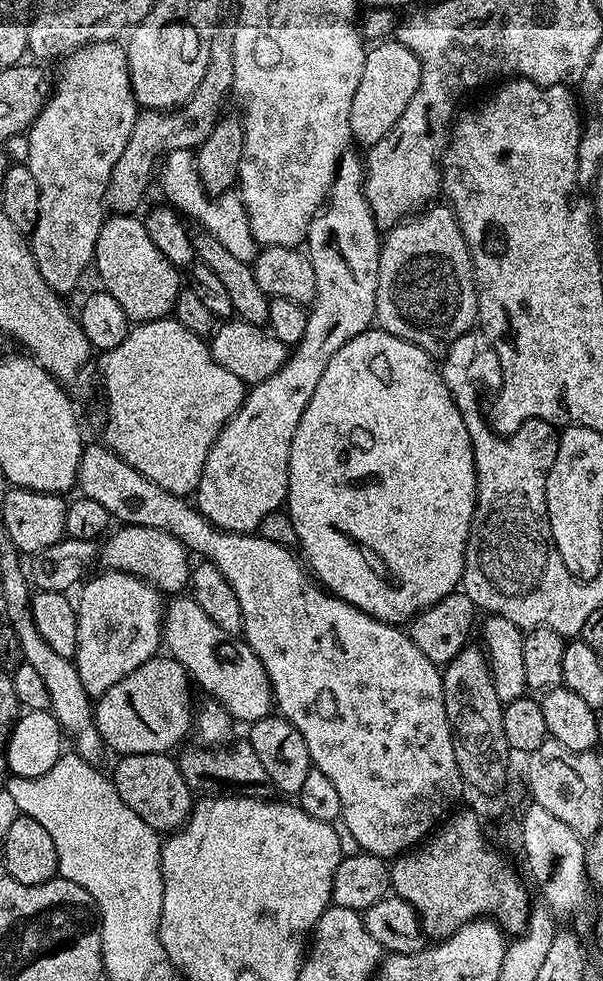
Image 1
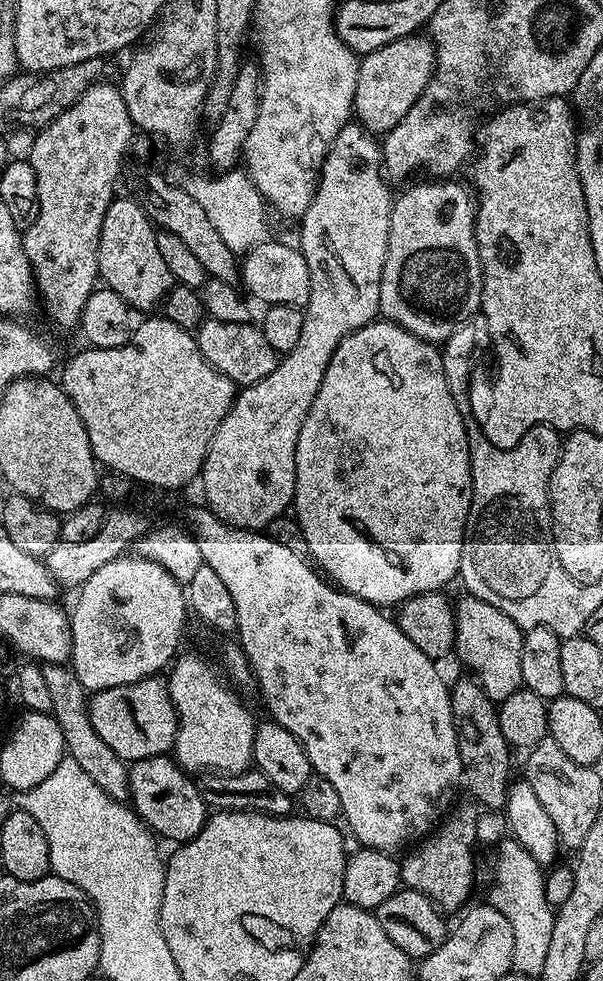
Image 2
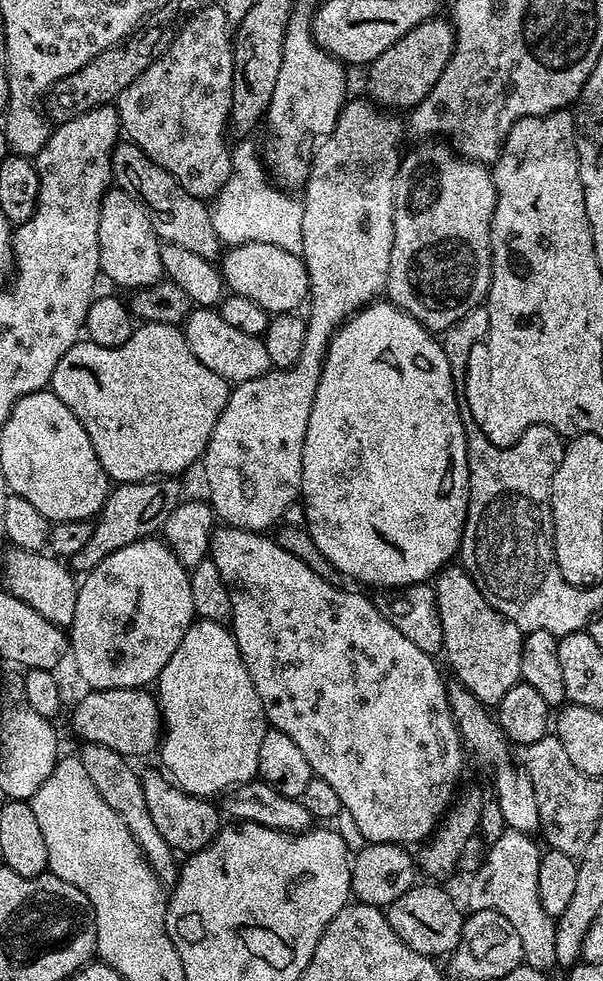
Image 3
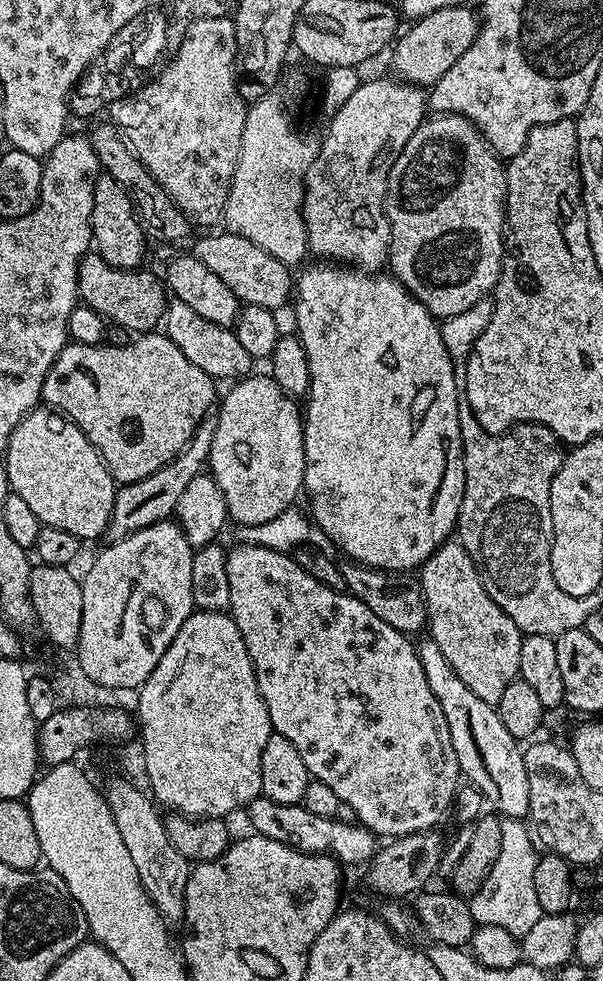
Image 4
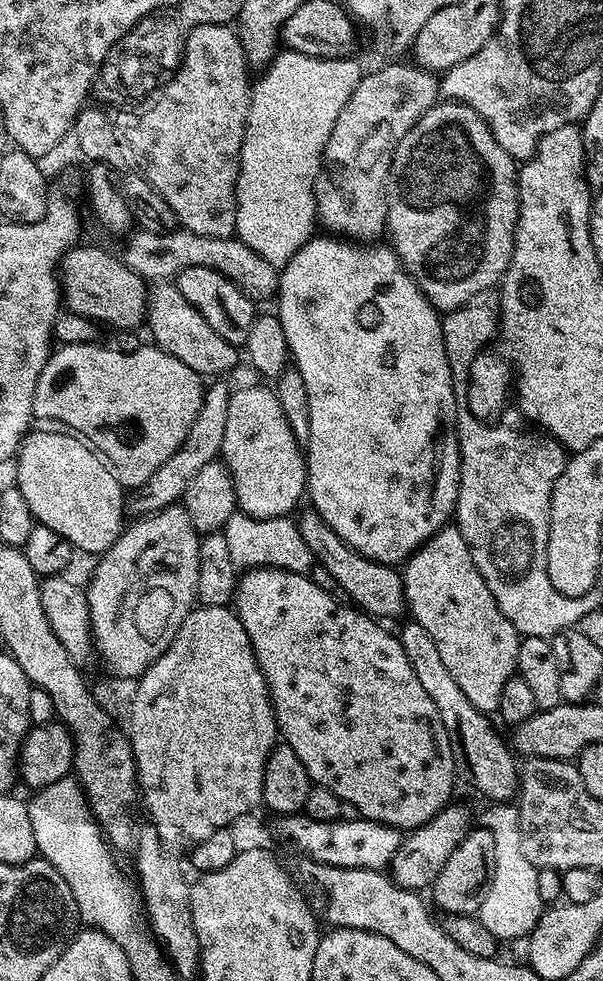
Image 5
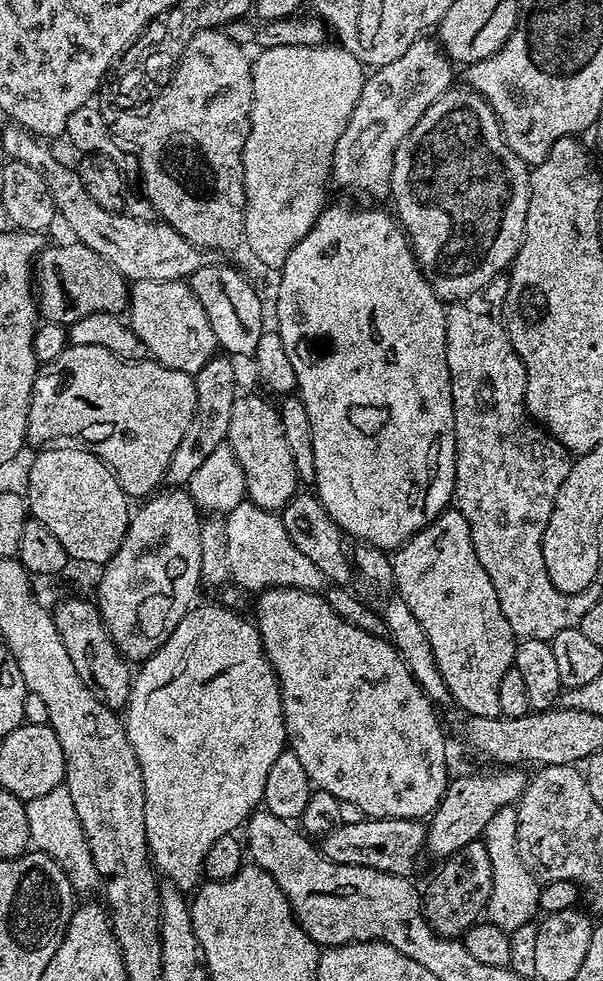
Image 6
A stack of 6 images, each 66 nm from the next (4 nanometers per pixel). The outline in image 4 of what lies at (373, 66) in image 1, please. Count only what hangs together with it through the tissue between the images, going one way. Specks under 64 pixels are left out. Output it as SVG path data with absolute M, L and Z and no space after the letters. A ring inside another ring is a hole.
M471 7L443 8L434 10L434 14L419 17L408 29L403 29L402 35L391 45L392 68L395 79L403 80L417 86L431 86L466 54L474 42L480 29L480 20Z

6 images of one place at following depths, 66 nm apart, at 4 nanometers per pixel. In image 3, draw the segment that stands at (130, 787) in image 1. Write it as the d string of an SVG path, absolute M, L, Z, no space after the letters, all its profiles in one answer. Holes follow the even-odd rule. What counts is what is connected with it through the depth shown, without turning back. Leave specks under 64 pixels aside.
M163 771L144 772L142 776L142 794L146 794L146 806L158 834L166 838L172 851L177 854L191 854L202 850L220 832L222 812L211 799L189 796L179 786L173 784Z

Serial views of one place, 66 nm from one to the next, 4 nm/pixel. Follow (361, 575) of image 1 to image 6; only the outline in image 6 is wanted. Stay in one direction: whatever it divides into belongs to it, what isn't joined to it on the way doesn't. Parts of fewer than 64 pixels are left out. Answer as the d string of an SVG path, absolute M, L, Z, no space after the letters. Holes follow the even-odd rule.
M329 203L324 211L320 213L320 217L314 222L310 234L306 234L306 238L302 238L302 242L298 242L298 246L294 246L294 250L290 250L290 258L286 258L284 267L279 269L280 285L276 288L276 324L274 324L275 331L279 332L282 338L282 346L286 346L286 355L290 358L290 366L294 366L296 392L301 402L306 406L306 414L310 418L312 441L314 442L314 454L310 458L310 464L312 464L313 470L316 471L314 495L319 500L320 505L326 510L328 517L340 527L341 533L348 535L349 532L354 539L360 540L356 542L363 542L365 545L372 545L372 547L381 550L399 548L414 533L422 531L427 524L434 522L434 518L442 515L449 505L453 503L456 491L456 431L454 430L454 406L452 405L450 370L446 366L446 318L444 317L446 304L445 301L437 296L435 290L429 286L426 278L420 273L420 267L416 265L416 255L412 253L412 246L408 243L408 237L405 236L403 228L389 213L388 216L384 212L367 212L364 208L347 208L344 204Z

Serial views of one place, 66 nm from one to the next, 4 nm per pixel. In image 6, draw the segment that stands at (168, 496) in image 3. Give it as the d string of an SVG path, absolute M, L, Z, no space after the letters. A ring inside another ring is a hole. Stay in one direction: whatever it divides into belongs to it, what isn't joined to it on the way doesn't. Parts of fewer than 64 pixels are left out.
M216 354L194 374L196 381L196 405L194 418L190 426L186 426L186 434L182 434L182 442L178 442L178 450L170 458L170 466L166 477L167 483L172 486L186 486L190 478L202 467L202 462L218 450L220 444L228 439L230 417L234 415L234 402L238 395L236 389L236 368L227 355Z

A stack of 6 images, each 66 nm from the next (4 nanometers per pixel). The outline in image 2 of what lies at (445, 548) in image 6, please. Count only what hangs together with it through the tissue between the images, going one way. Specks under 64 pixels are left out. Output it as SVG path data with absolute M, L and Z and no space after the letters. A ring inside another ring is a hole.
M464 594L461 595L461 600L458 599L454 604L454 615L456 618L456 647L454 649L455 655L460 655L460 660L469 668L471 675L474 677L476 683L480 684L482 691L484 691L489 699L493 702L499 702L510 698L510 694L514 694L522 686L522 642L524 641L524 632L517 624L514 623L510 618L506 618L506 614L502 614L502 610L498 610L494 606L490 606L490 602L482 602L482 598L474 598L473 596Z

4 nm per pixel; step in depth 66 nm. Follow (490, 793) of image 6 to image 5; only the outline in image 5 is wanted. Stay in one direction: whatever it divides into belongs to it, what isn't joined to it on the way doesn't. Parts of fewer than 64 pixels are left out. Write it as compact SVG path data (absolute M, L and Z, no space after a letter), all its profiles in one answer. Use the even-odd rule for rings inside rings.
M449 802L437 816L430 818L430 822L426 822L420 828L411 829L401 839L390 865L390 875L395 884L403 888L424 890L435 882L450 854L457 850L458 844L463 842L474 824L467 806L456 803Z

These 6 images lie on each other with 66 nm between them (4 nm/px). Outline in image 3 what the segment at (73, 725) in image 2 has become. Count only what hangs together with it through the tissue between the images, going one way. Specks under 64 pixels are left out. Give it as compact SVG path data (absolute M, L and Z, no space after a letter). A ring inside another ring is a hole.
M87 742L81 743L79 746L81 748L78 749L78 755L82 766L86 769L90 782L94 782L94 790L98 790L98 794L102 794L102 802L106 802L106 806L110 806L110 810L114 810L114 814L118 814L118 818L122 818L122 822L126 822L126 830L130 830L130 834L134 834L134 842L138 842L150 870L154 870L154 874L160 879L161 884L164 886L175 884L176 879L180 877L178 856L172 851L166 838L162 838L162 834L158 834L157 828L154 827L154 821L150 818L150 810L146 806L146 794L142 794L141 773L139 771L136 773L128 765L131 763L125 756L110 750L110 746Z

